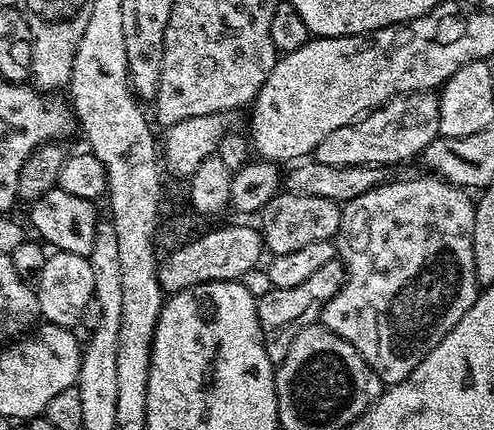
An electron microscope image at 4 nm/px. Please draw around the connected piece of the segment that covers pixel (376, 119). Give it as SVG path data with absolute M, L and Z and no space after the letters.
M410 92L394 96L379 108L360 117L356 123L331 130L315 149L315 158L331 166L359 166L376 164L390 166L400 160L420 157L428 144L440 135L438 95L433 92Z

